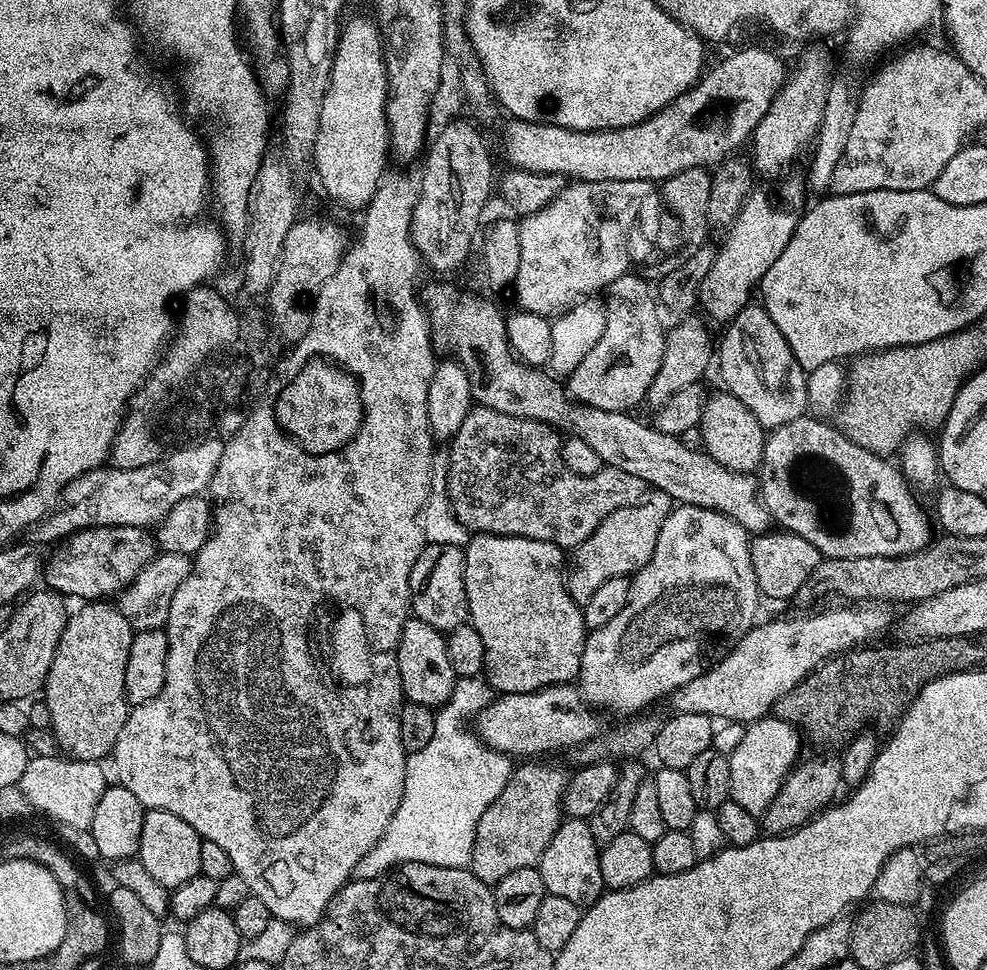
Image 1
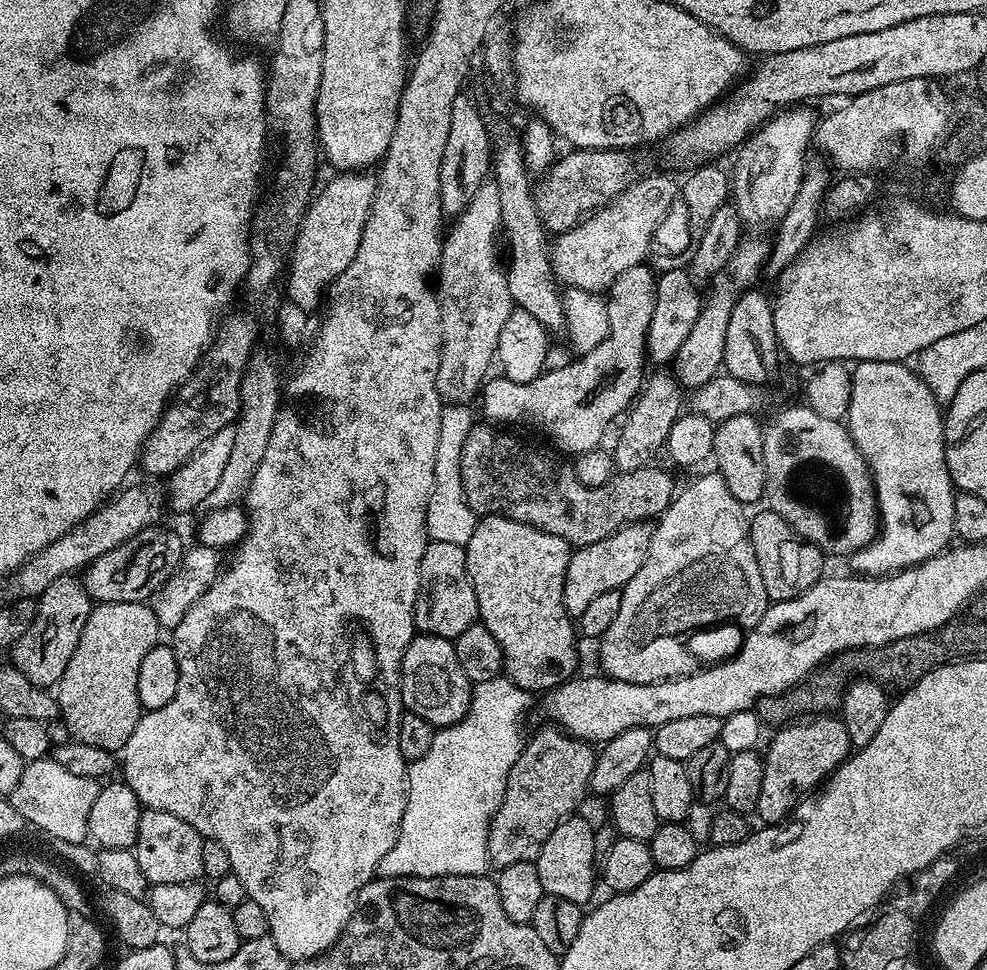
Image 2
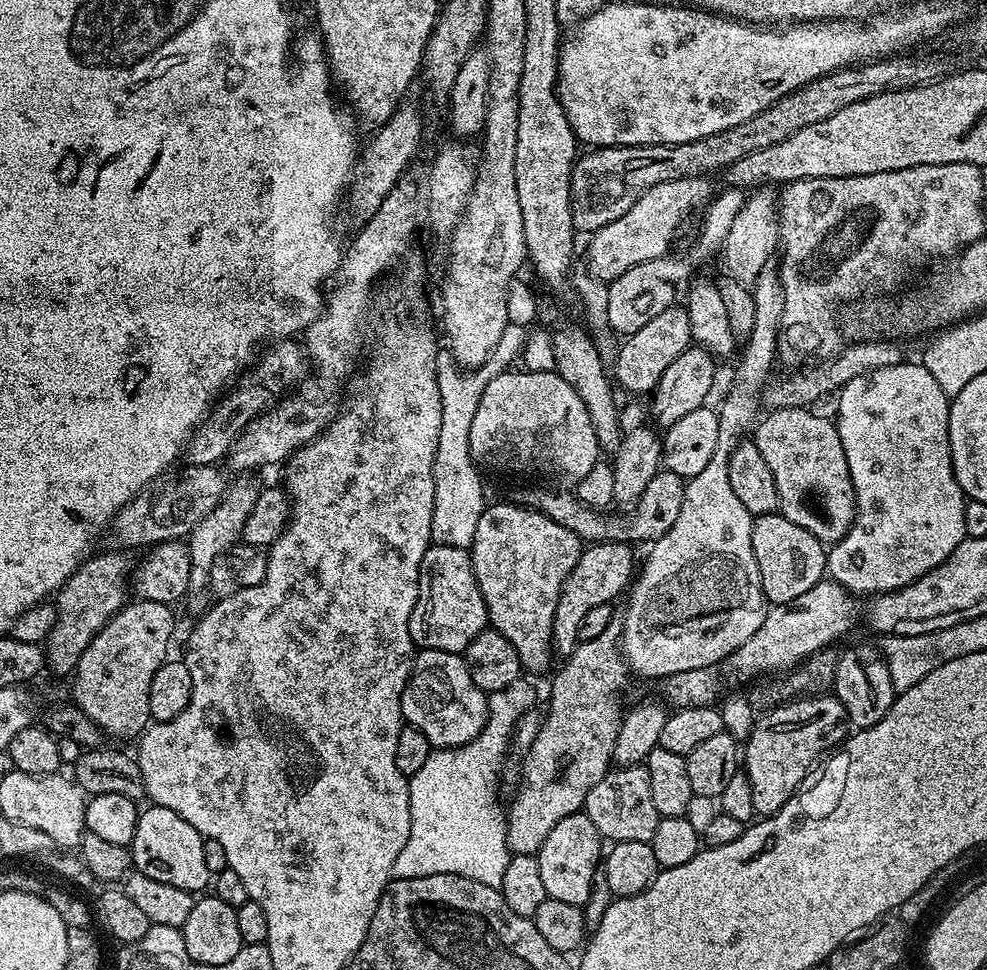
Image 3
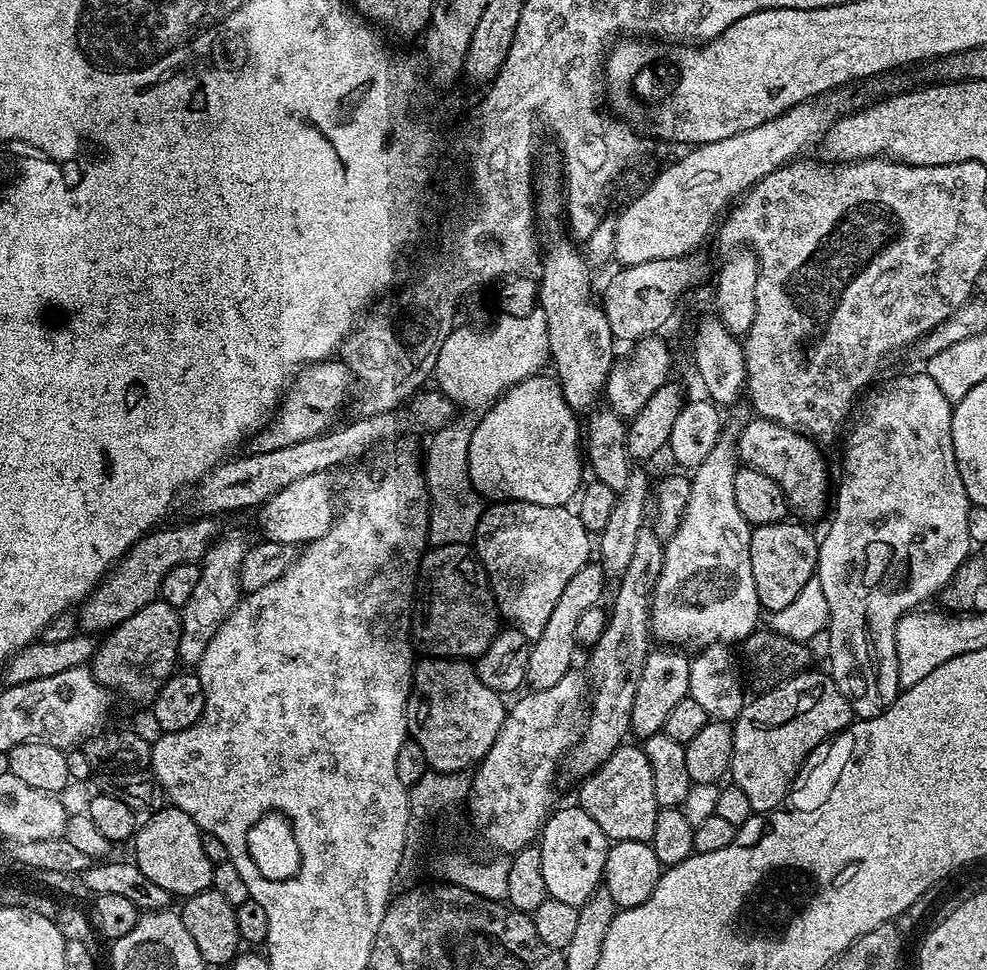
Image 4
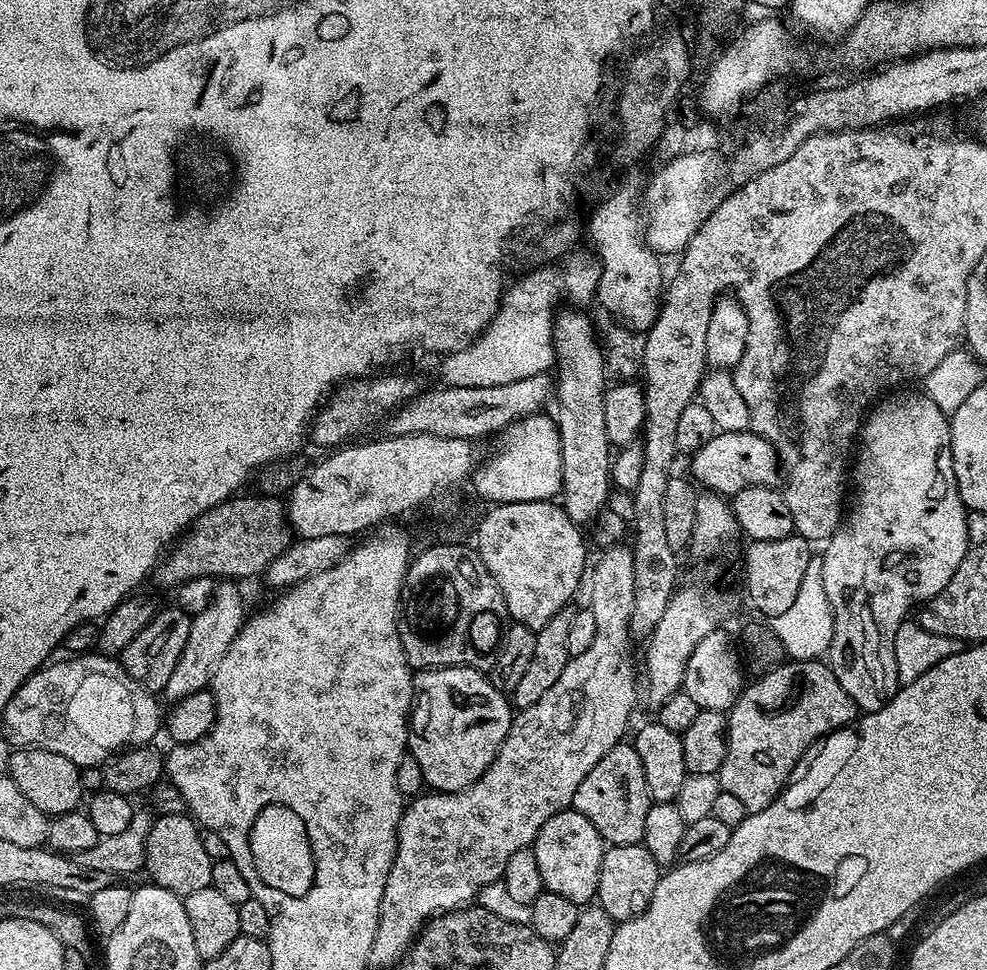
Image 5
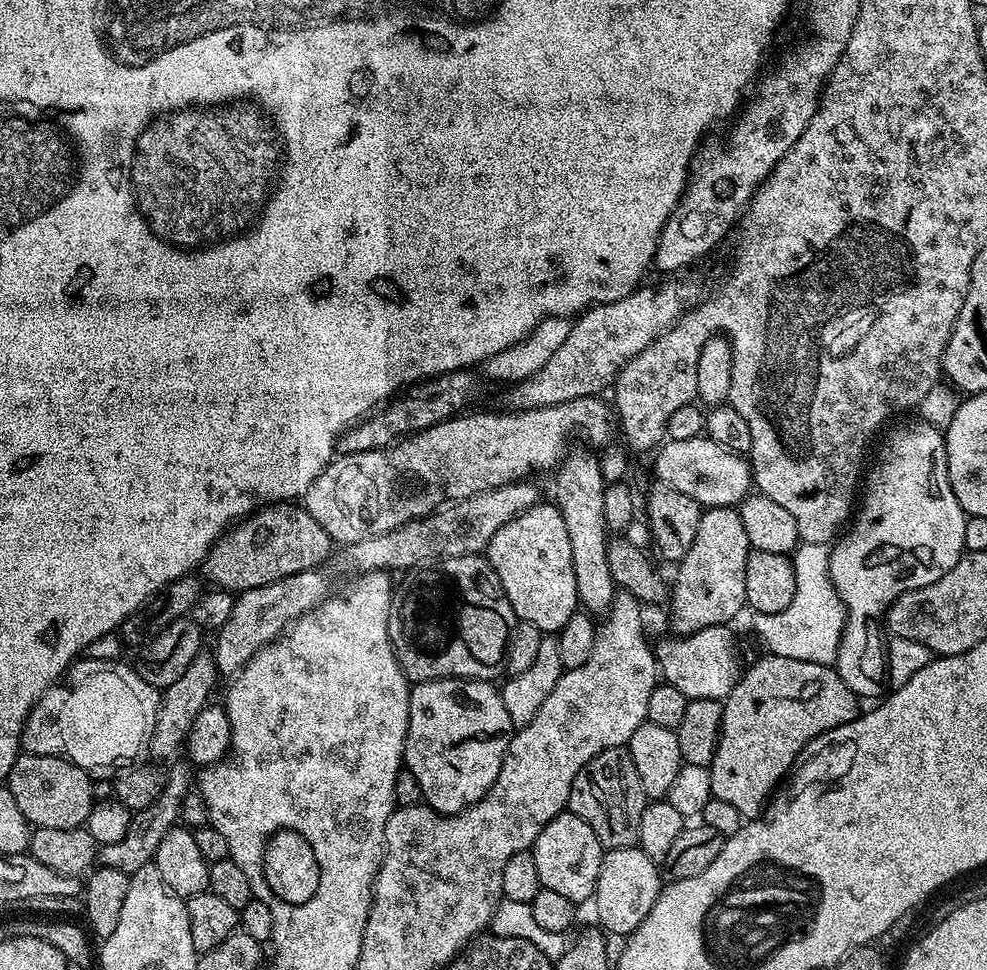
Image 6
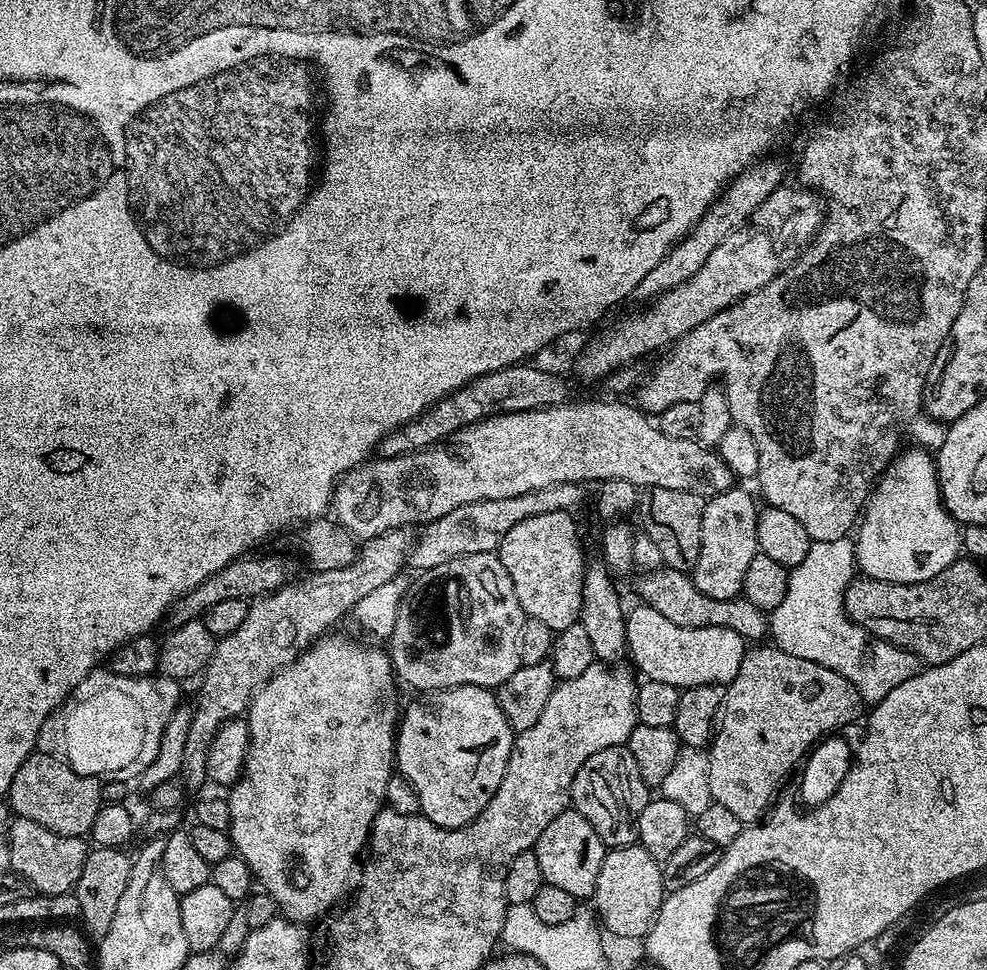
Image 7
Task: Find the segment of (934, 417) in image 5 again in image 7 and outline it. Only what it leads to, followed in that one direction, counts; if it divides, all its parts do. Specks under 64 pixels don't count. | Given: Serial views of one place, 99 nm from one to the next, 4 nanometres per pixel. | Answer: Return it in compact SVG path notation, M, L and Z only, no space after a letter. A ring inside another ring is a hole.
M920 446L906 448L876 481L854 536L855 567L859 571L861 568L867 579L881 580L884 584L926 582L942 574L962 552L961 525L940 499L940 480L936 477L933 453Z

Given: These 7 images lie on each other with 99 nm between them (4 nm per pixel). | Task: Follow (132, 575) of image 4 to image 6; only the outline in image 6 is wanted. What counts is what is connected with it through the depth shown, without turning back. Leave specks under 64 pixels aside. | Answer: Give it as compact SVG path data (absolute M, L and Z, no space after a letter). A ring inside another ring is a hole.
M285 502L282 504L267 504L250 516L245 516L243 520L232 525L219 540L216 545L209 550L208 556L204 559L202 565L202 576L209 585L217 589L239 594L257 588L266 586L270 582L278 582L282 578L290 578L290 574L299 572L311 572L321 567L320 563L327 561L334 551L334 541L314 518L296 502Z

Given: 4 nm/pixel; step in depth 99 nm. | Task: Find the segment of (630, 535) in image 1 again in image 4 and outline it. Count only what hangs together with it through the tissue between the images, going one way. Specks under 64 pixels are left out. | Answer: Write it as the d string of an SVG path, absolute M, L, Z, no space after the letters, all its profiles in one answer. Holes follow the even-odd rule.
M589 562L570 578L566 590L562 590L562 595L558 597L558 603L554 606L554 614L550 614L550 619L546 621L546 626L538 638L531 641L528 649L528 661L526 662L526 684L533 692L550 690L550 686L562 682L562 678L567 672L573 671L572 659L578 653L578 645L574 638L574 629L581 615L585 610L590 610L590 606L600 604L604 596L604 580L606 573L599 563Z

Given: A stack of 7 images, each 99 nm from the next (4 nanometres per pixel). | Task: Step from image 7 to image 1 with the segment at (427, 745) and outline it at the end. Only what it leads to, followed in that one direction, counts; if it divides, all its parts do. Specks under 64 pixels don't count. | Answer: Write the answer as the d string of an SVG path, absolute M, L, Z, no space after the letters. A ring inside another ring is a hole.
M409 618L402 626L402 634L396 651L400 685L405 701L409 704L421 704L436 710L446 704L454 690L458 677L454 666L450 666L450 654L445 633L434 630L427 622Z

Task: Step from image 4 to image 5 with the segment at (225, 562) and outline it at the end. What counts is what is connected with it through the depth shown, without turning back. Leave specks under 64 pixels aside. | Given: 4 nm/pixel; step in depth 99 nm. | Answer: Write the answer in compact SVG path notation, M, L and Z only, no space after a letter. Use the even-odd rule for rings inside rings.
M220 582L216 585L216 592L212 595L210 606L192 617L190 635L186 638L186 647L178 658L178 666L170 673L170 682L166 682L162 696L168 702L175 702L186 698L195 692L205 691L214 678L214 670L218 670L222 658L226 658L226 650L234 642L234 638L244 625L244 596L240 593L241 585L236 582Z

